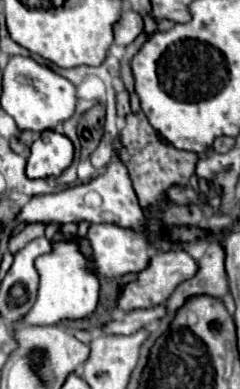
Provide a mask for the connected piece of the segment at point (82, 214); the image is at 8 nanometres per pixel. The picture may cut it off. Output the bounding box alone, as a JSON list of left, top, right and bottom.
[18,155,144,229]

